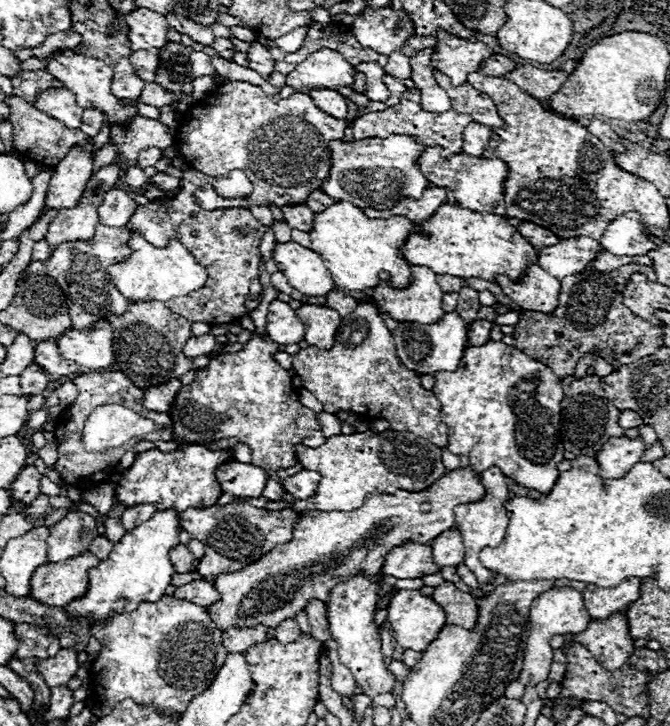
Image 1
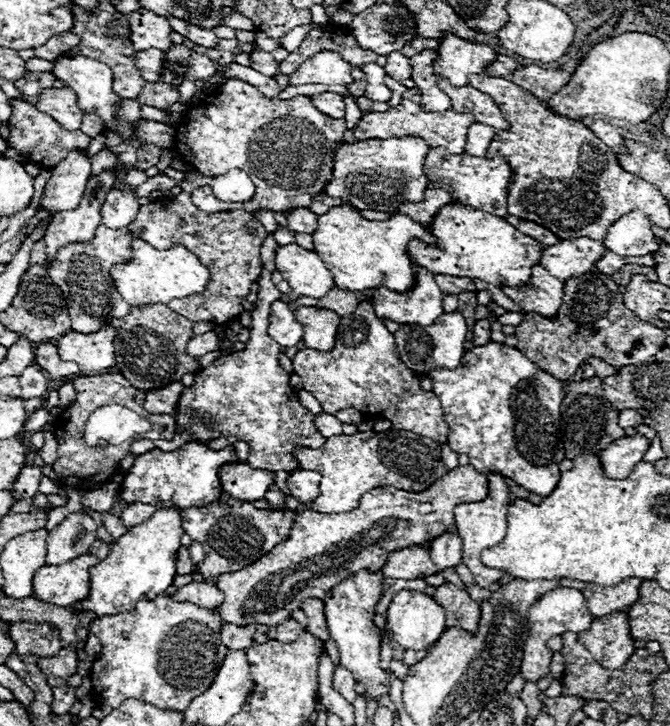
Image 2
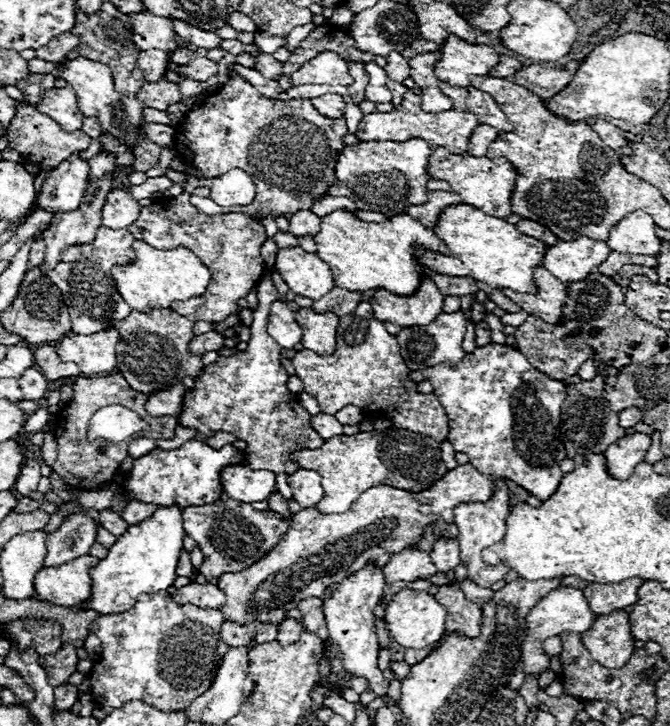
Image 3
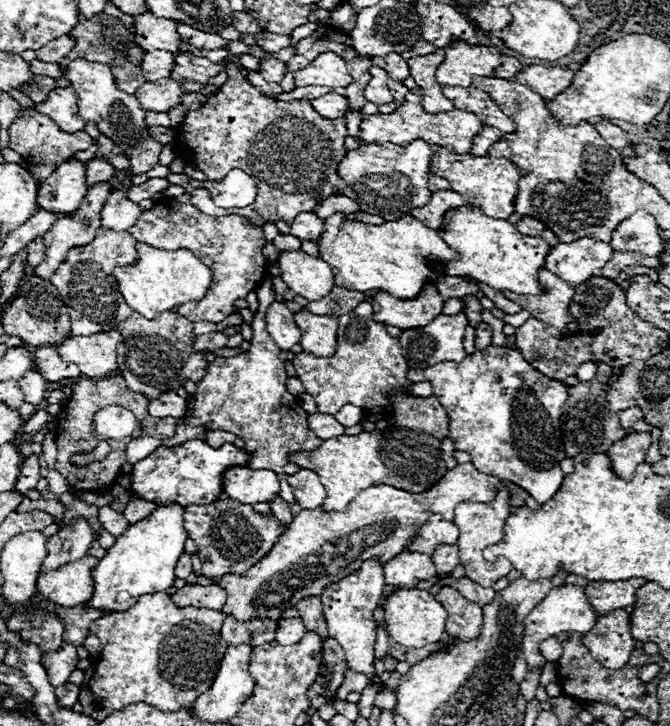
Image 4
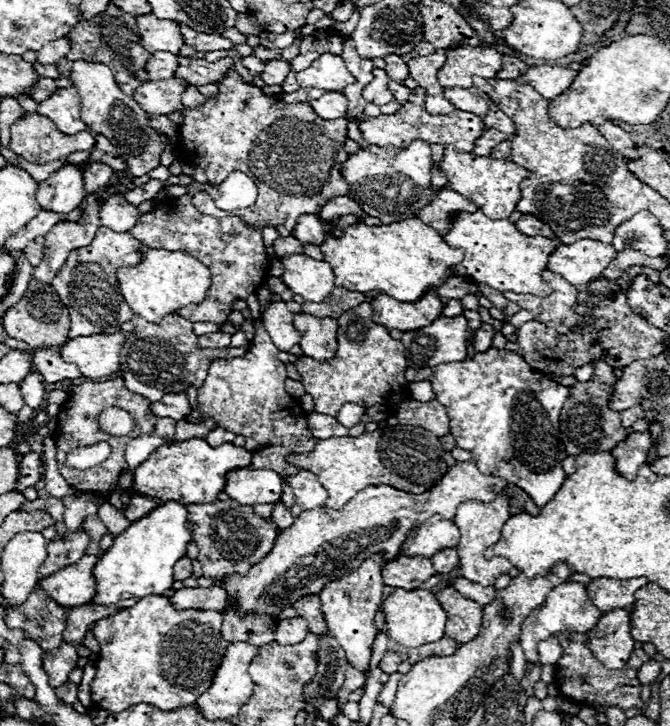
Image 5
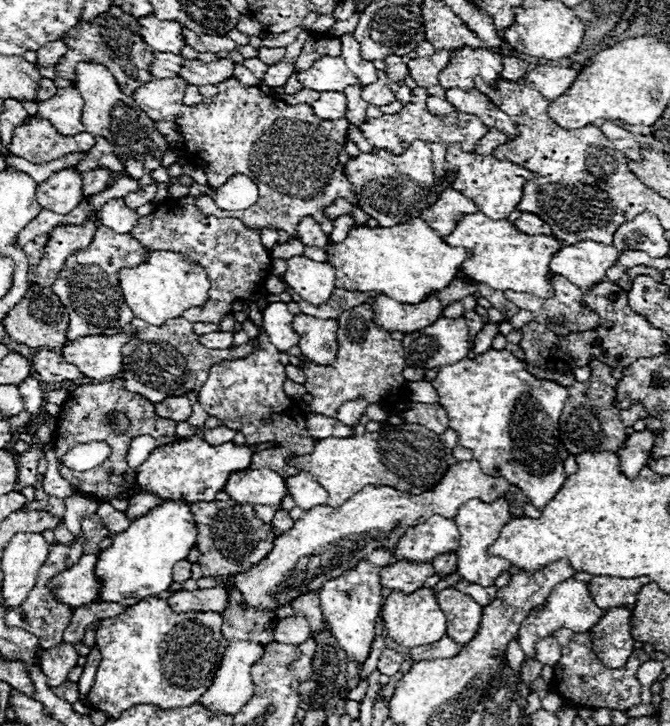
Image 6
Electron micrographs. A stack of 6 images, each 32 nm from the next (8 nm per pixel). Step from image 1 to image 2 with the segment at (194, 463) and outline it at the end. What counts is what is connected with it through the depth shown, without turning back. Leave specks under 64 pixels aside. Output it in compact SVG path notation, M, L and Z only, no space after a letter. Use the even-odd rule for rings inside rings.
M186 442L182 448L172 452L162 452L158 448L138 456L134 466L128 470L122 482L122 500L132 502L146 502L156 504L160 508L190 508L190 506L206 506L220 500L222 486L218 478L218 470L228 464L238 462L232 446L222 450L212 450L202 442Z

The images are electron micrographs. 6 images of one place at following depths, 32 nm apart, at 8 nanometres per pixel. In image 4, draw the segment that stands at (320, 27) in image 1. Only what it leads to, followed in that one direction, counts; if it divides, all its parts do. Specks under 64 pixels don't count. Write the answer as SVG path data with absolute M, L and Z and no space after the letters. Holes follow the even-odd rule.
M324 26L314 30L308 38L300 40L296 46L296 56L286 62L288 72L298 72L306 68L314 58L318 58L322 52L334 52L338 56L344 56L346 44L352 44L350 36L336 30L334 26Z

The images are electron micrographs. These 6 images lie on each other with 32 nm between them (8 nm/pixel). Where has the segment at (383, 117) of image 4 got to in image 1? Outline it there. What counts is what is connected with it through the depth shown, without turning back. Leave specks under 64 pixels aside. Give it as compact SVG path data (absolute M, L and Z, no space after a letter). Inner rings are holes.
M406 98L400 100L398 106L392 106L384 112L368 112L364 116L360 116L352 130L354 130L354 138L356 140L364 140L364 138L388 138L390 134L406 134L406 136L414 136L418 140L422 140L426 146L442 146L446 156L452 154L460 154L462 152L462 136L464 136L464 128L472 122L472 116L468 114L458 114L454 110L448 112L424 112L420 108L420 104L410 102Z

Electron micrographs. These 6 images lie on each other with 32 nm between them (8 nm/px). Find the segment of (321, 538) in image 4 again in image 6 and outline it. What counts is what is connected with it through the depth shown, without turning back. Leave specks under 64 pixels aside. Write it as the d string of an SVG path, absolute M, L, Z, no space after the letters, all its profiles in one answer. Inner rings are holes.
M476 460L452 464L438 486L420 496L404 494L390 486L366 486L340 508L318 506L310 512L304 512L284 536L274 540L272 552L266 556L266 560L258 562L258 566L250 568L250 572L242 572L242 576L232 576L226 588L236 586L242 592L244 602L254 608L276 610L280 604L290 604L290 600L304 592L320 590L326 580L332 580L354 568L354 564L358 564L358 560L362 560L374 548L382 546L394 550L406 528L418 526L434 514L454 518L458 508L468 500L478 498L482 502L494 502L502 498L508 488L510 484L504 478L484 474Z

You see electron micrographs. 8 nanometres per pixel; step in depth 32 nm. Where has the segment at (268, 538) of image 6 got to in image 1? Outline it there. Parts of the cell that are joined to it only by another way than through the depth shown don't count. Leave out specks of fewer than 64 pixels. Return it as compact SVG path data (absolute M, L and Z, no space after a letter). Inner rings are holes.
M232 500L226 506L214 504L208 508L188 508L180 514L182 528L200 540L204 544L204 558L196 566L196 570L204 578L214 578L224 572L236 572L244 566L256 562L266 552L270 552L274 546L284 544L292 538L292 528L296 524L298 512L286 508L286 510L262 510L254 508L246 502Z

